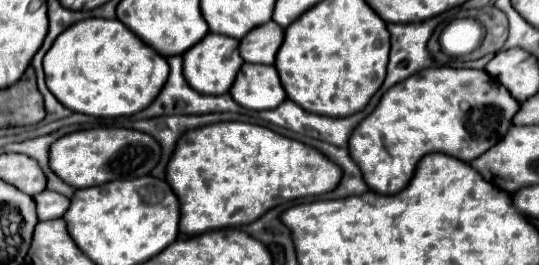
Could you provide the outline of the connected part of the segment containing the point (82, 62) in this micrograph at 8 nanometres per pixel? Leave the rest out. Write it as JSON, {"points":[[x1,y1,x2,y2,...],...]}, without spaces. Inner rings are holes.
{"points":[[88,18,66,28,44,56,46,86,72,112,98,118,130,116,146,108,168,78,168,62,142,44,120,20]]}

